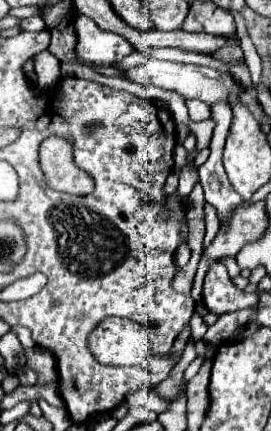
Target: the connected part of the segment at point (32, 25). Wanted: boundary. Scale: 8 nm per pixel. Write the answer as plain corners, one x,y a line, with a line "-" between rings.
33,16
33,18
23,18
23,20
21,20
21,30
41,32
41,30
49,30
49,28
47,28
47,24
43,22
41,16

